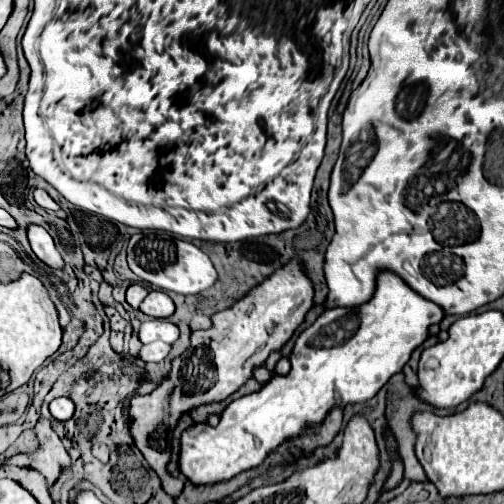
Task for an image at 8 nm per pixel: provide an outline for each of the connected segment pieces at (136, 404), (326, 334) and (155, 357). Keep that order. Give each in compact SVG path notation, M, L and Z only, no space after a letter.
M299 264L279 268L235 306L217 312L211 318L213 328L191 332L191 348L173 360L171 374L161 386L157 386L151 394L131 398L131 436L145 460L159 474L169 496L177 498L183 492L183 482L175 480L167 472L169 432L175 428L179 416L199 404L223 400L243 386L253 376L253 366L263 366L269 352L281 350L281 346L293 336L295 328L303 322L311 306L313 284L307 280L307 276L303 276L303 272L299 272Z
M389 272L379 274L377 290L367 304L355 310L351 308L325 310L311 326L307 326L295 338L295 346L289 356L291 370L287 376L273 376L267 384L261 386L261 390L229 402L221 414L217 428L195 422L187 430L183 430L179 470L195 486L209 486L209 484L231 480L241 472L261 466L265 458L281 444L289 442L295 436L305 434L305 430L309 430L311 426L321 424L335 406L345 408L347 404L369 402L393 374L403 370L411 352L429 336L429 326L439 324L441 318L443 318L443 310L437 304L409 290L409 286L403 280L399 280L395 274Z
M155 342L155 344L147 344L141 348L139 356L145 360L145 362L161 362L167 354L169 354L171 346L169 344L163 344L163 342Z

